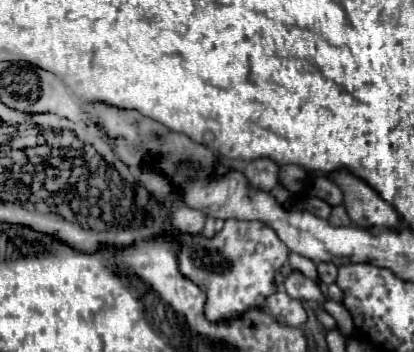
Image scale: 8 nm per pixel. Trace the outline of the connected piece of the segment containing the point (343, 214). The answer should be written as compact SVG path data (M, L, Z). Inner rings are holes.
M342 205L333 207L329 222L333 226L348 226L351 224L346 209Z

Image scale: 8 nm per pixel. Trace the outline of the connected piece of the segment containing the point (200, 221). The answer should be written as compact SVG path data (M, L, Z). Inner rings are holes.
M178 207L172 215L170 215L170 223L180 229L180 231L186 231L186 233L200 233L202 227L204 227L204 213L202 211L196 211L196 209L190 209L190 207Z

